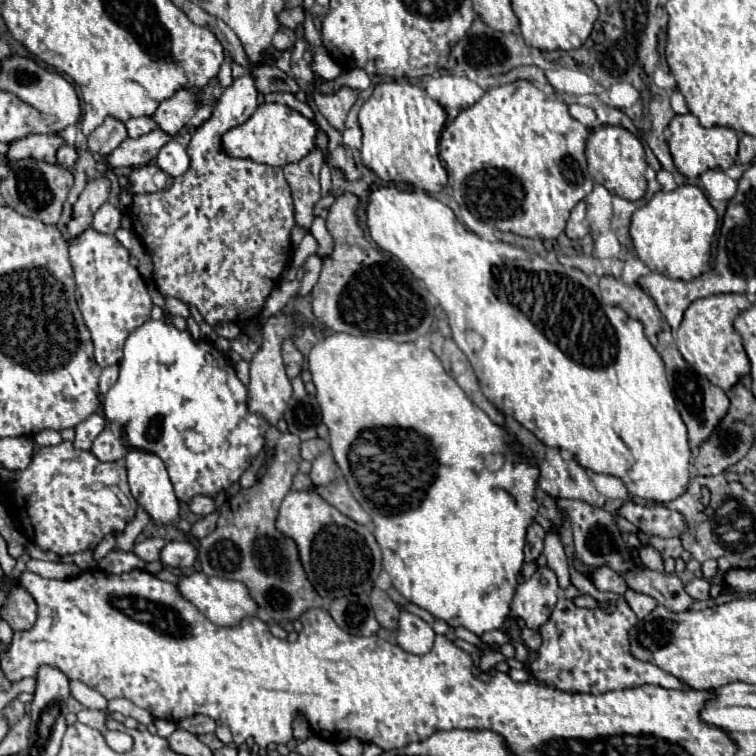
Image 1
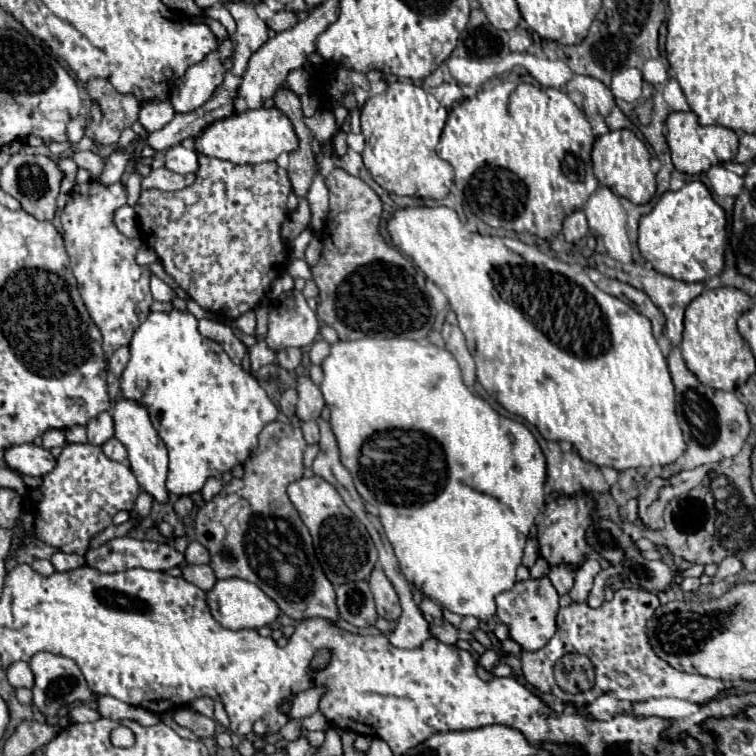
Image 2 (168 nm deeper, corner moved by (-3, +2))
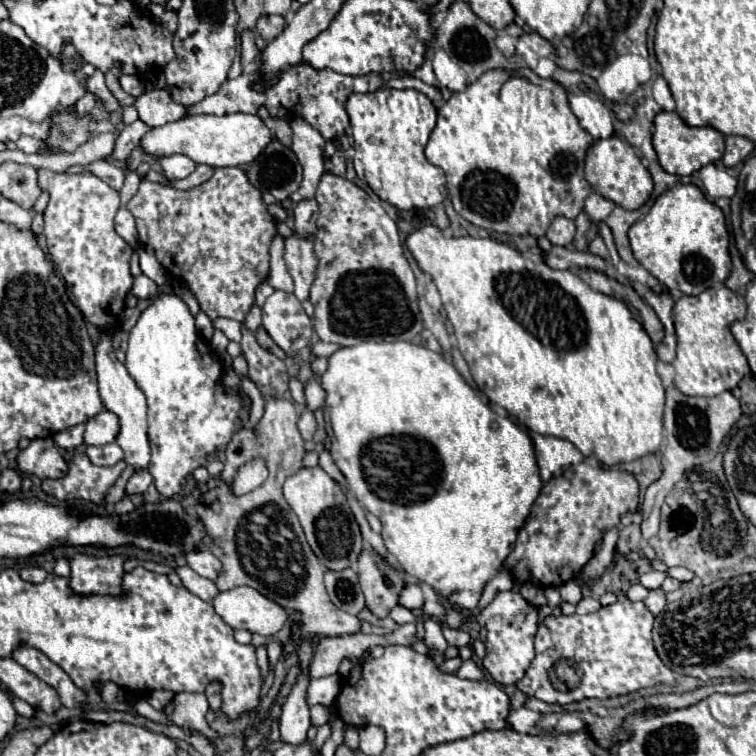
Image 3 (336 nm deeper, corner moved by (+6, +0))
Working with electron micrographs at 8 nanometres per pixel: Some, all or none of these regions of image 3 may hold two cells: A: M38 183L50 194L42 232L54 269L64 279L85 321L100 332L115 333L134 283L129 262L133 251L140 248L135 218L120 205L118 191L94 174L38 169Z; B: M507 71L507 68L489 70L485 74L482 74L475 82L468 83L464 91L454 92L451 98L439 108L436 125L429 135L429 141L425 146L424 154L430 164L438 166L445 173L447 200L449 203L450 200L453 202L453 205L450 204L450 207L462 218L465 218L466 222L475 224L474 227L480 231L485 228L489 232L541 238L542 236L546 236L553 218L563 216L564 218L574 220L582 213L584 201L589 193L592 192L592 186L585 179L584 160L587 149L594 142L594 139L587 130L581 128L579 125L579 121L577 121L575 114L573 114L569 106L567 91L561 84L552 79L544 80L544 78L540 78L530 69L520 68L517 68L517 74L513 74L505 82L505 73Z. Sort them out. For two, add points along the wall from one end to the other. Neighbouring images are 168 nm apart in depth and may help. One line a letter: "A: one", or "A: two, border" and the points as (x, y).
A: two, border (120, 205), (114, 215), (114, 229), (135, 249)
B: one

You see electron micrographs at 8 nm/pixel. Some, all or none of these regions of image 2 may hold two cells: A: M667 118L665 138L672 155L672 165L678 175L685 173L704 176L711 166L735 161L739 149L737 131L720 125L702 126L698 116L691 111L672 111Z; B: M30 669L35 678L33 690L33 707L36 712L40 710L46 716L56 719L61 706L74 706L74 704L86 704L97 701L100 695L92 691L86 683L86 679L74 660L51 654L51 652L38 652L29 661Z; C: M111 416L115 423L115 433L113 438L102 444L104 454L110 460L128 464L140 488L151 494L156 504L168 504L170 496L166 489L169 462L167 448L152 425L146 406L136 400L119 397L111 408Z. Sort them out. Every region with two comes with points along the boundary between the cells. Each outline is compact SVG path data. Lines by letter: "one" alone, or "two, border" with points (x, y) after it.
A: one
B: one
C: two, border (114, 437), (125, 447), (128, 463)

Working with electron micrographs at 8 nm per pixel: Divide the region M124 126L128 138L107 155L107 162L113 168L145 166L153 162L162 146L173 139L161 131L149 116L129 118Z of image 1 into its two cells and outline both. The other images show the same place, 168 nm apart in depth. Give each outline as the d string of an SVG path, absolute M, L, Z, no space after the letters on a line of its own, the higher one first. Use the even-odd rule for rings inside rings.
M149 116L129 118L129 120L126 120L124 123L124 126L127 130L128 137L131 138L139 138L157 129L157 123Z
M157 127L149 134L139 138L125 138L115 150L107 155L107 162L113 168L138 168L145 166L156 158L162 146L173 139Z

